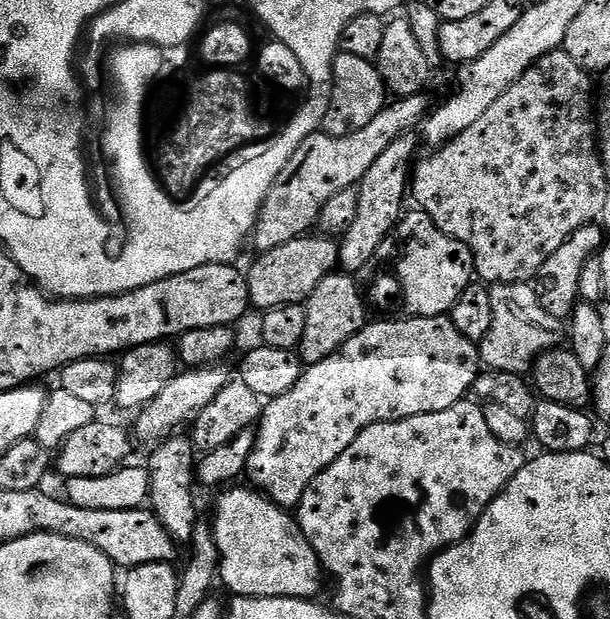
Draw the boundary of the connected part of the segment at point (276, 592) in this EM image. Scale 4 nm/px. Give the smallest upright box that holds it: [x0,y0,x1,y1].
[211,486,323,600]

